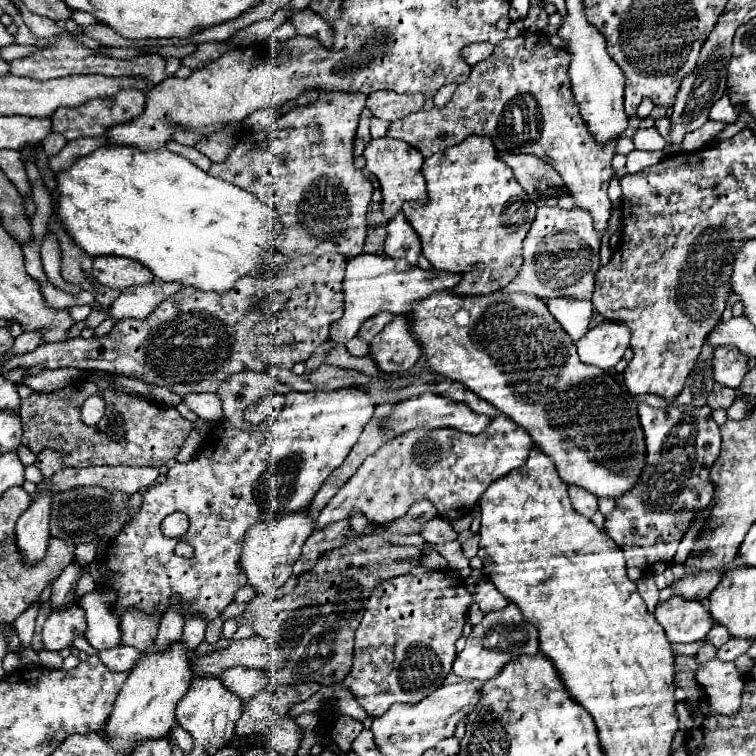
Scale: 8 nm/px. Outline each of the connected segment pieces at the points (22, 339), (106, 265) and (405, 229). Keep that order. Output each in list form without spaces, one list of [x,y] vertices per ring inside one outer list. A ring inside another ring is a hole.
[[[35,330],[35,332],[23,332],[21,336],[15,338],[15,346],[9,350],[9,354],[31,352],[31,350],[35,350],[41,342],[43,342],[43,334],[39,334],[39,330]]]
[[[119,256],[93,258],[93,276],[101,284],[117,290],[125,290],[137,284],[147,284],[155,278],[151,270],[147,270],[147,266],[143,266],[141,262],[135,262],[131,258],[119,258]]]
[[[403,212],[387,222],[387,240],[385,240],[385,256],[403,258],[411,266],[417,266],[421,256],[421,242]]]

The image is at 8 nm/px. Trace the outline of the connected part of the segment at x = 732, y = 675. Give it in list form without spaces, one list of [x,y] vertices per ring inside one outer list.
[[[717,658],[697,668],[697,682],[707,692],[711,706],[719,714],[735,714],[743,690],[743,674],[733,662],[719,662]]]

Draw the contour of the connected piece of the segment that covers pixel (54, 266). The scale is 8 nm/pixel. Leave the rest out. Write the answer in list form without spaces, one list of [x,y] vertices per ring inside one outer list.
[[[45,236],[43,244],[41,244],[41,262],[43,262],[43,268],[45,268],[47,280],[55,288],[59,288],[61,292],[69,292],[69,294],[79,294],[81,292],[81,288],[77,288],[75,284],[63,282],[63,278],[59,274],[59,246],[57,246],[53,236]]]

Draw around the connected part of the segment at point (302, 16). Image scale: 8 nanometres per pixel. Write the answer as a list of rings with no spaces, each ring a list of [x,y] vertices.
[[[311,8],[291,12],[289,22],[297,28],[297,34],[315,36],[315,38],[321,40],[323,46],[327,46],[327,48],[333,44],[333,30],[331,30],[331,26],[327,24],[325,18],[321,18],[319,14],[315,14]]]

